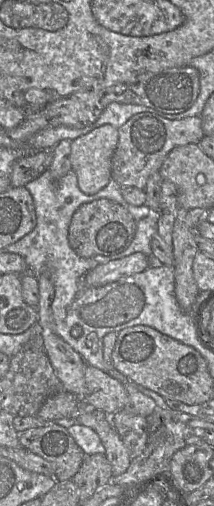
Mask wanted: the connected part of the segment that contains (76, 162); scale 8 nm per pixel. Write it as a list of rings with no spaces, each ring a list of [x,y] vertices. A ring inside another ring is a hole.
[[[103,125],[71,143],[70,160],[80,190],[93,195],[111,180],[111,158],[118,143],[118,130]]]

